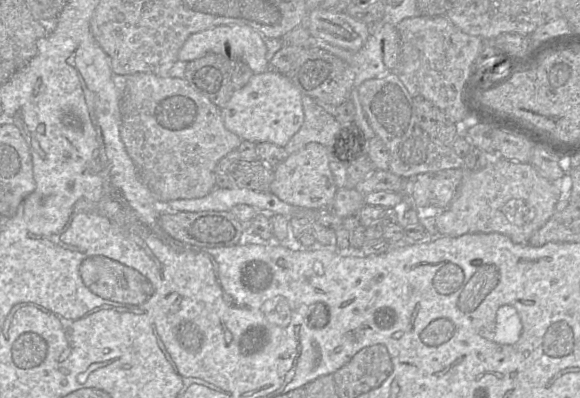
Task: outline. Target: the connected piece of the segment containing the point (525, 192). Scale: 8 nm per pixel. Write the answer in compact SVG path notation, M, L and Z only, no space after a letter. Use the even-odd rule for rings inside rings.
M494 157L491 159L489 164L481 170L473 171L467 168L458 168L466 170L461 179L461 183L456 191L456 194L450 204L444 209L440 210L439 214L436 216L436 226L439 235L442 236L461 236L464 234L472 233L501 233L509 237L512 241L516 243L527 243L532 236L532 234L542 227L549 218L556 212L556 207L560 200L560 190L551 181L545 179L536 171L536 169L530 163L520 163L517 161L507 160L501 157Z

